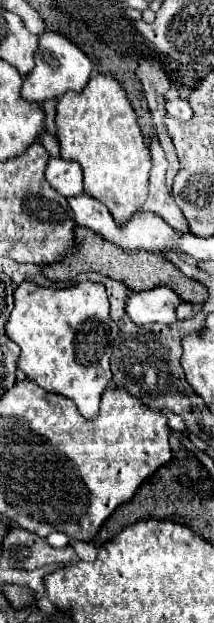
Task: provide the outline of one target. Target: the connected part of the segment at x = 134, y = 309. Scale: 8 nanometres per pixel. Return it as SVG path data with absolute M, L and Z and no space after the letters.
M156 286L142 292L130 292L126 298L126 314L132 322L146 326L154 322L172 324L176 322L176 306L180 298L168 286Z

